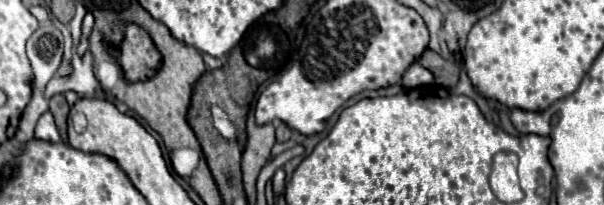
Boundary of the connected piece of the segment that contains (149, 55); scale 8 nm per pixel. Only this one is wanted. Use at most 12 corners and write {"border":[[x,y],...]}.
{"border":[[134,24],[118,56],[126,78],[144,80],[160,68],[150,36]]}

